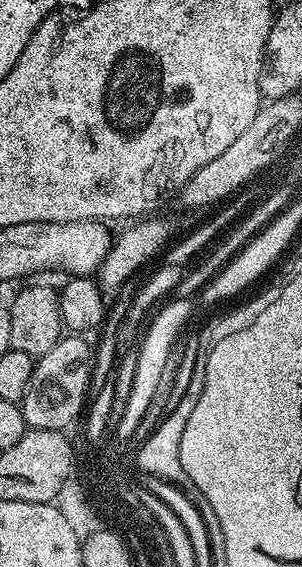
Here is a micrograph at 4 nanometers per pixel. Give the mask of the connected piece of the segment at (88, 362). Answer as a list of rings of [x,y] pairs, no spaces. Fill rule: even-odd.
[[[64,336],[50,352],[35,359],[30,384],[20,403],[26,424],[33,430],[67,431],[67,426],[86,410],[84,393],[92,382],[92,350],[80,336]]]

